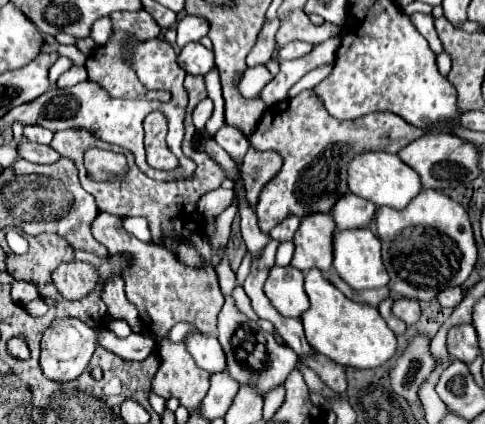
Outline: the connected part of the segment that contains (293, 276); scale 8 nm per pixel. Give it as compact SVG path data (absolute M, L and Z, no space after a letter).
M274 266L266 280L264 292L270 304L284 318L300 318L310 306L304 292L304 274L292 266Z

